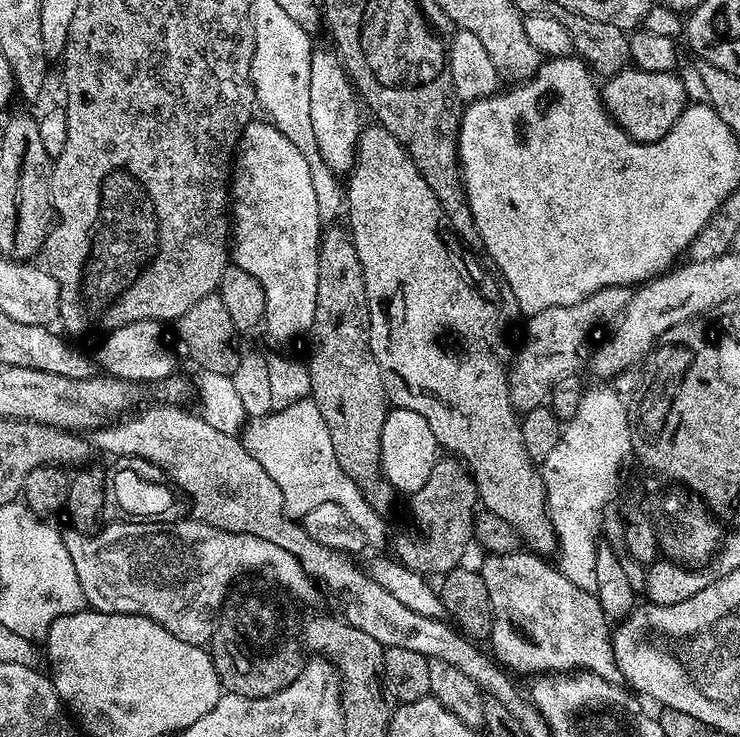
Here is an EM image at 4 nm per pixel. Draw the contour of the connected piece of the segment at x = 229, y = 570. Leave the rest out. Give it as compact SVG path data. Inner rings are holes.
M181 518L170 524L108 522L91 535L68 526L62 535L89 609L145 616L170 630L174 638L192 640L194 634L188 627L195 620L215 617L230 587L247 572L261 572L293 601L312 604L318 593L317 581L302 570L294 554L274 546L266 538L234 534L195 518Z

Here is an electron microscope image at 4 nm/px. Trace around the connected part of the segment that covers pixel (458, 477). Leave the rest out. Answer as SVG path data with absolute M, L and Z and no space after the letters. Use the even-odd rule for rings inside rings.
M440 458L437 459L430 478L426 478L426 486L411 493L410 500L412 520L416 523L417 530L424 535L424 540L398 537L396 552L394 551L395 559L414 572L443 578L446 573L461 567L463 560L460 559L463 558L468 543L473 543L473 519L478 508L476 483L459 460Z

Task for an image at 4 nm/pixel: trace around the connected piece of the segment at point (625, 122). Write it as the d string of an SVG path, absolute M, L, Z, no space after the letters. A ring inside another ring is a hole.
M635 66L615 71L603 81L600 101L616 125L639 144L649 144L664 137L690 103L688 92L676 72L651 72Z

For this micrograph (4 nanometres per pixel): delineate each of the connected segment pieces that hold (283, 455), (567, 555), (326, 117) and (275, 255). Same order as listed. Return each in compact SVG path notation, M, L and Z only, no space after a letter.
M311 398L294 402L284 412L271 411L266 416L249 419L246 428L248 432L256 432L256 448L251 449L252 456L258 466L278 482L278 490L284 495L284 510L289 516L302 518L322 503L338 504L362 530L371 547L385 542L388 532L385 517L367 504L361 490L339 466L326 422Z
M611 387L585 389L578 414L567 421L558 446L554 446L550 458L542 462L548 517L556 528L559 570L574 582L574 586L587 592L595 592L598 586L594 558L598 543L596 535L600 532L600 511L620 486L620 456L632 451L632 439L626 435L624 403L625 399Z
M317 47L310 58L310 122L326 166L337 174L351 172L356 160L356 143L360 141L362 131L360 108L362 112L361 101L344 63L331 47Z
M250 122L245 128L244 133L240 135L238 151L234 156L234 171L230 176L230 216L234 223L230 228L230 256L234 263L246 270L246 274L254 274L254 278L258 278L258 282L264 291L264 314L262 317L262 328L268 331L268 336L278 343L284 344L287 340L292 340L295 336L302 337L309 331L311 322L314 320L315 299L318 296L318 262L319 262L319 246L322 231L322 223L320 221L320 208L318 197L314 194L316 189L312 178L312 170L308 165L308 160L302 158L302 153L298 150L298 146L294 146L294 142L290 142L290 138L286 138L286 134L282 134L282 130L278 130L276 125L271 122L263 122L264 124L256 124Z

